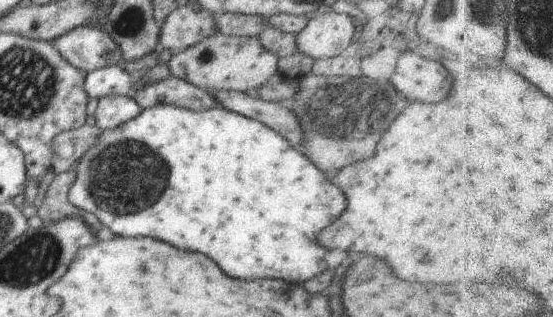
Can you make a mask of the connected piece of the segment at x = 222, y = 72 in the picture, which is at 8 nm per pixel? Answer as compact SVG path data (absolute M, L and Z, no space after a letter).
M219 32L173 54L168 67L171 76L211 92L227 90L253 94L265 82L279 76L278 61L277 54L261 48L257 37L229 36Z

